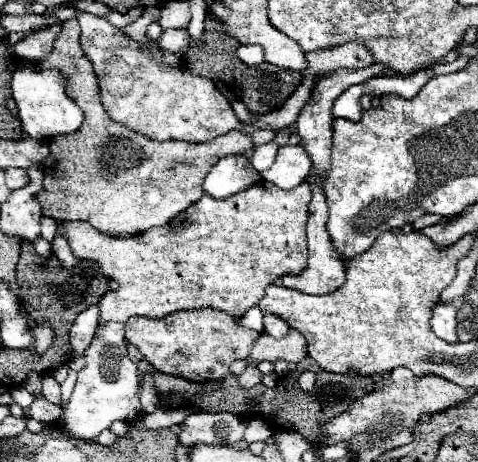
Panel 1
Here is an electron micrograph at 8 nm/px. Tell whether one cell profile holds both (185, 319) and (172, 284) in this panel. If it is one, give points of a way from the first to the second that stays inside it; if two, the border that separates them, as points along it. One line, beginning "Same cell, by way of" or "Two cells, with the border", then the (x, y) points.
Two cells, with the border (142, 316), (158, 319), (165, 318), (168, 314), (173, 314), (174, 312), (180, 312), (180, 310), (200, 308), (214, 308), (214, 310), (224, 312)

